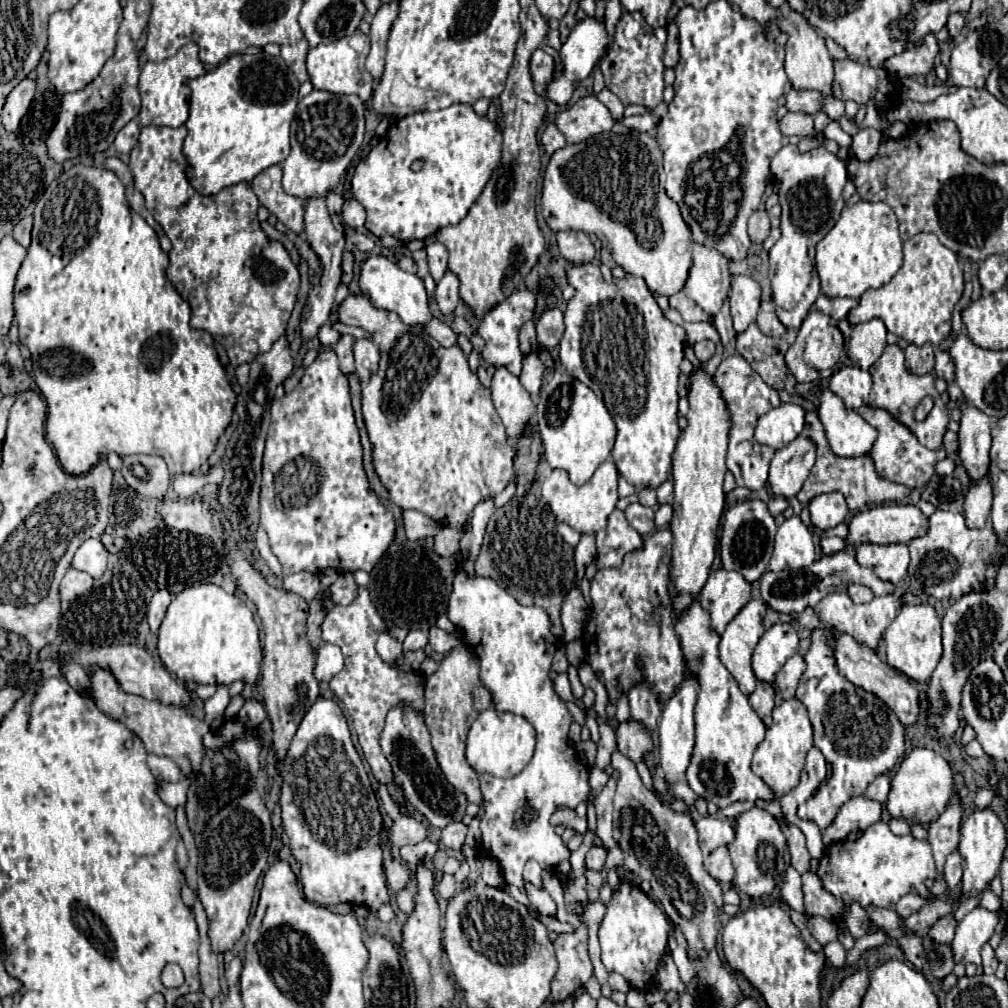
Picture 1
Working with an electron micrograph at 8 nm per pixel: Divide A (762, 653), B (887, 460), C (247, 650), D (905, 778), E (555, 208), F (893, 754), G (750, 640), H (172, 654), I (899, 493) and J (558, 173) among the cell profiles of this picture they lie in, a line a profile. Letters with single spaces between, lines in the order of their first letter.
A
B
C H
D
E J
F
G
I

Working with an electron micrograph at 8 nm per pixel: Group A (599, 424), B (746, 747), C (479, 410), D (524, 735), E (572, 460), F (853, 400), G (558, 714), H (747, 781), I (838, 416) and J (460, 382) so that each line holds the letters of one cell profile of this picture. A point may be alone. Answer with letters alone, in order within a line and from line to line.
A E
B H
C J
D
F
G
I

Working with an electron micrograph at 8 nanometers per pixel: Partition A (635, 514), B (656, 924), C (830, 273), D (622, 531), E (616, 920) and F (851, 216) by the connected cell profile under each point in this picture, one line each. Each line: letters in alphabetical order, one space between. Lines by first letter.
A
B E
C F
D

